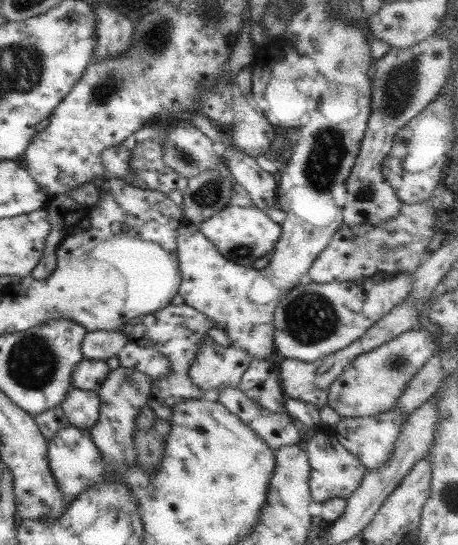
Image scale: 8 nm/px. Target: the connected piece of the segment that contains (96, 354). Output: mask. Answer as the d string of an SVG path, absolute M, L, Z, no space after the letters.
M94 330L85 333L82 353L85 359L106 361L116 357L127 342L129 338L123 331Z

